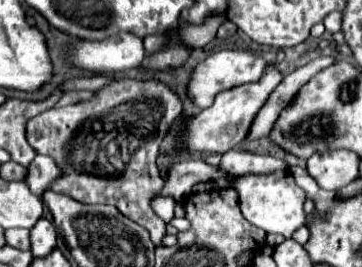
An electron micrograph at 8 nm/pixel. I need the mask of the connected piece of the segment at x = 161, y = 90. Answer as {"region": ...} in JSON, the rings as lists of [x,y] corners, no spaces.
{"region":[[[120,80],[102,88],[94,100],[58,106],[34,116],[26,124],[26,138],[30,146],[38,154],[52,156],[58,166],[64,170],[64,176],[58,178],[50,188],[58,194],[66,194],[78,202],[110,202],[114,204],[126,218],[142,224],[156,246],[162,246],[162,238],[166,236],[164,220],[156,216],[152,210],[152,200],[158,198],[162,190],[162,178],[156,168],[158,148],[166,132],[170,130],[176,116],[182,112],[182,102],[178,94],[164,82],[150,80]]]}

